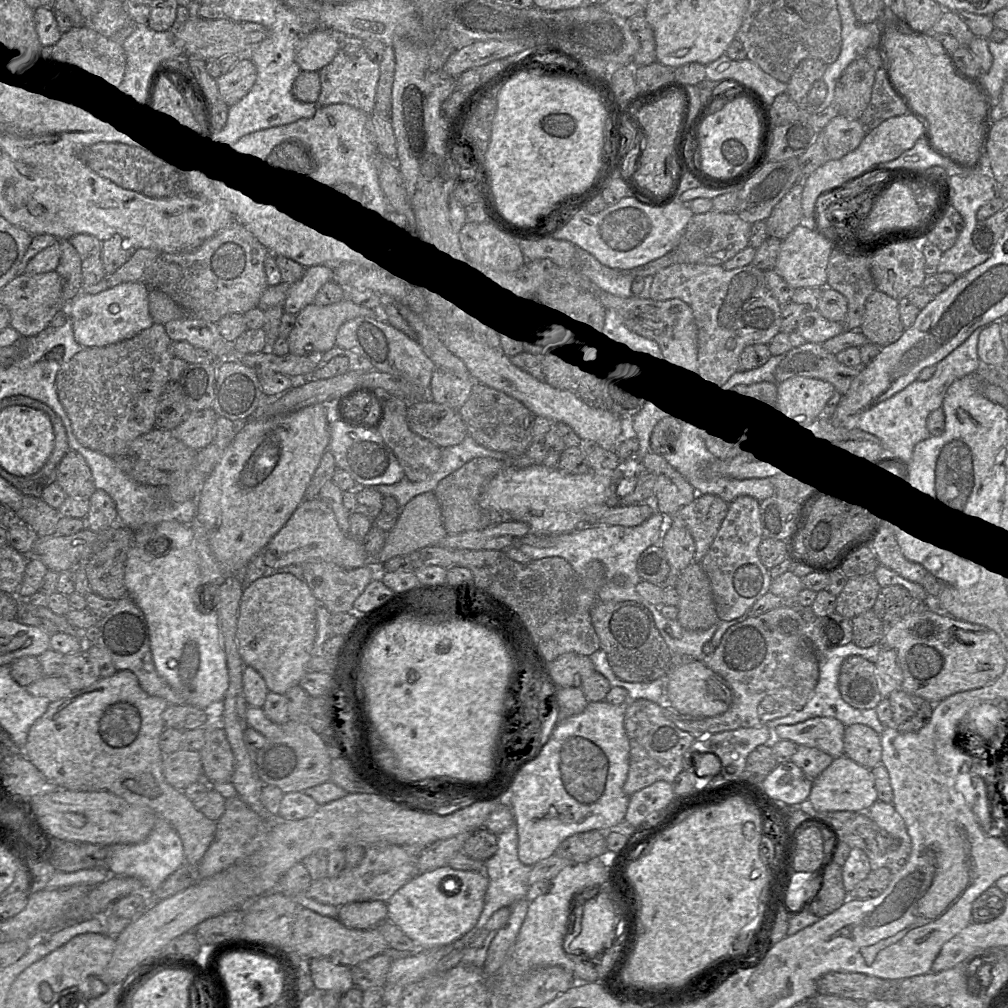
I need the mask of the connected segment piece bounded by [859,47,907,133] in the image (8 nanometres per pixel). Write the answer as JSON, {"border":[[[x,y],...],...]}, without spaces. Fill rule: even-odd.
{"border":[[[868,48],[863,57],[875,72],[870,101],[859,118],[867,133],[891,117],[904,115],[907,111],[907,104],[889,82],[876,48]]]}

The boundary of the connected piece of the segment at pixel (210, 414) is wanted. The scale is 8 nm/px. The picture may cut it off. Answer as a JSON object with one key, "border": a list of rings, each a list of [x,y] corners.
{"border":[[[212,408],[189,412],[183,422],[170,431],[186,446],[200,451],[214,442],[217,417]]]}

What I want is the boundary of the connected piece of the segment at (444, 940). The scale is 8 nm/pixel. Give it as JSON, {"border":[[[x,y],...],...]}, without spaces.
{"border":[[[447,865],[418,874],[387,901],[387,920],[395,924],[419,949],[437,949],[463,937],[476,925],[484,907],[488,878],[483,871],[456,870]]]}

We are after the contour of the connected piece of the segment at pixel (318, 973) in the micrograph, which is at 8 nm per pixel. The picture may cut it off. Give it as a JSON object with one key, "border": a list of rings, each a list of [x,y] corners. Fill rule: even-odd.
{"border":[[[314,958],[309,964],[314,988],[318,992],[337,992],[341,995],[354,987],[351,967],[328,958]]]}

